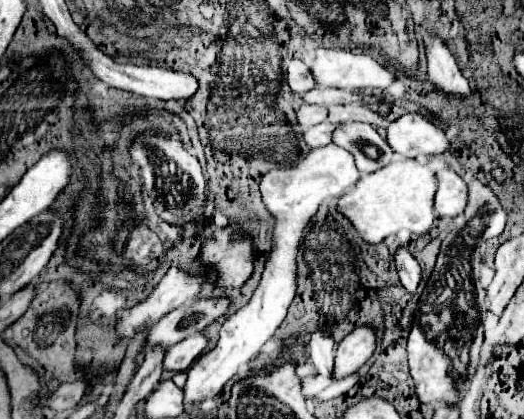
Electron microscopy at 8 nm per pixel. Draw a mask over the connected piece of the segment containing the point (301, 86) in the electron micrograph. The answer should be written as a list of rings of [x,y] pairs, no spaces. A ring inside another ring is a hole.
[[[291,60],[289,70],[287,70],[287,82],[291,90],[297,94],[305,94],[315,86],[315,78],[311,76],[309,66],[303,64],[301,60]]]

